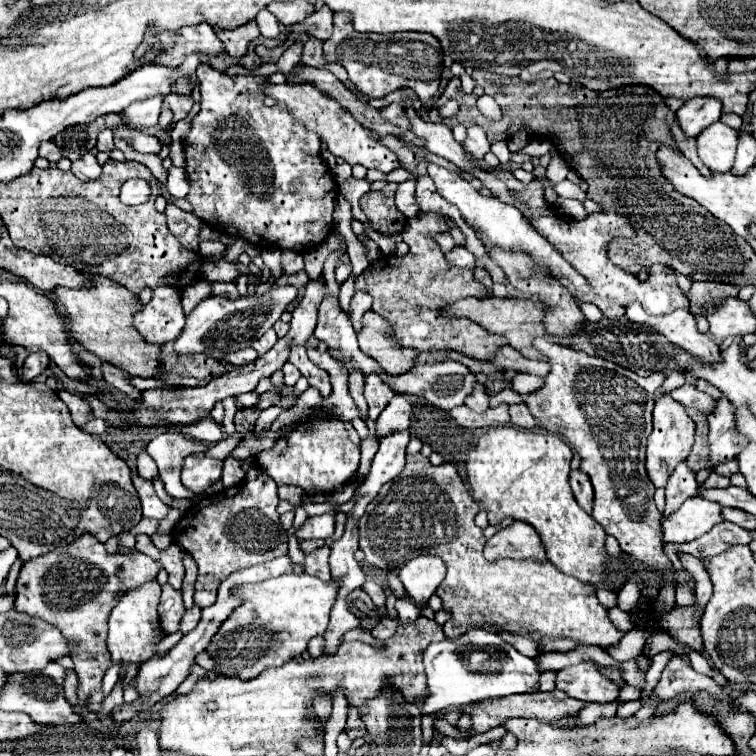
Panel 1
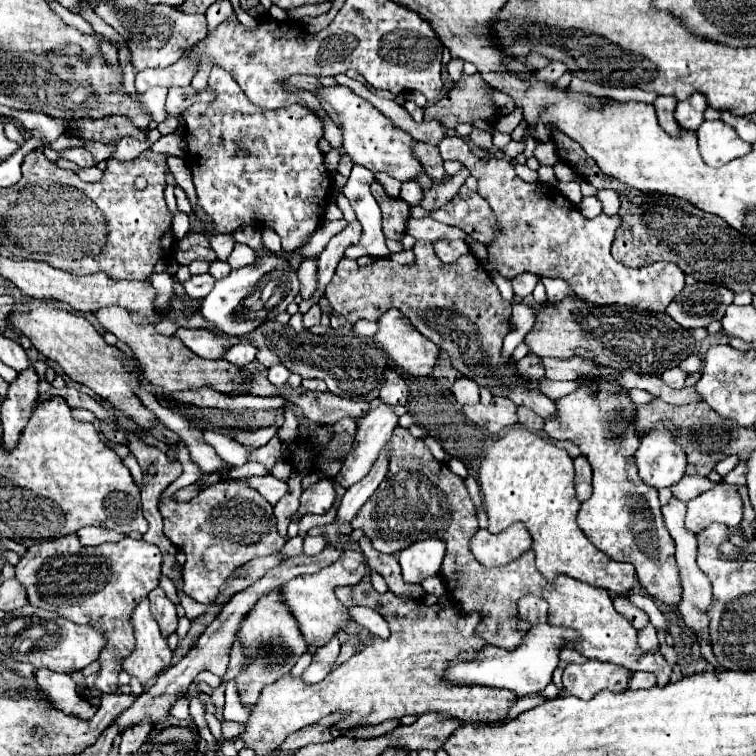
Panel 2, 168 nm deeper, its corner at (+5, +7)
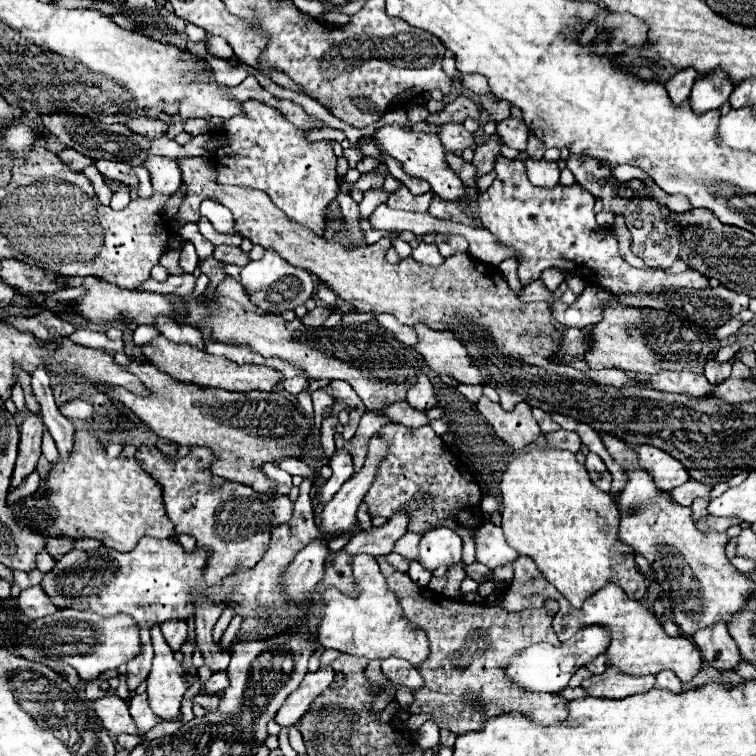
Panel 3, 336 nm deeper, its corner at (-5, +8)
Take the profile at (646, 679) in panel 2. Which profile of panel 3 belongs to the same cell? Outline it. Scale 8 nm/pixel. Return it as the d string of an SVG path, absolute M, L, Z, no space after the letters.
M658 672L656 674L656 686L672 690L672 692L682 692L682 688L684 688L684 684L680 682L680 678L674 672Z

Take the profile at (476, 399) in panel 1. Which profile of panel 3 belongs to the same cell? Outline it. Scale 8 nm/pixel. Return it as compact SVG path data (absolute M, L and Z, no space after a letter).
M460 384L458 392L464 394L470 402L476 404L480 400L480 396L482 396L482 384L470 384L470 386L468 384Z

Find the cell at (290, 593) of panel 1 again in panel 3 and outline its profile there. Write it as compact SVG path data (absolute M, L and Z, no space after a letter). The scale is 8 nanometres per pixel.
M358 554L352 558L352 578L358 588L356 596L340 592L336 586L324 588L322 594L322 618L318 626L318 644L324 648L334 648L350 656L388 658L398 656L408 660L412 666L418 666L428 656L428 640L422 630L410 624L396 600L396 596L386 588L384 576L380 574L378 562L374 556Z

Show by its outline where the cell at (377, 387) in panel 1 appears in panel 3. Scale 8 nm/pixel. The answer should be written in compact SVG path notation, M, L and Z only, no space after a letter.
M420 374L418 376L418 382L416 386L412 386L406 394L406 402L416 408L416 410L426 410L426 408L432 408L436 406L436 396L434 396L434 388L428 380L428 376Z

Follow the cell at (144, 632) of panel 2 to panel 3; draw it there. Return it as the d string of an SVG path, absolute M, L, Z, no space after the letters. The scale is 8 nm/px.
M160 624L152 626L152 644L154 644L154 662L148 674L148 700L152 710L164 718L176 718L180 714L181 700L188 690L184 678L184 668L176 662L172 648L166 644Z

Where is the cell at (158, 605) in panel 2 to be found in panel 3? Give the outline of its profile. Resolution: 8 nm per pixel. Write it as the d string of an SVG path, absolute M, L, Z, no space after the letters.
M166 620L162 622L162 632L172 650L180 650L180 646L188 638L188 624L184 620Z

